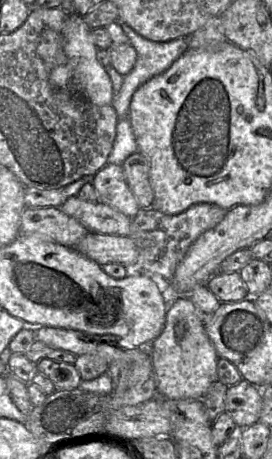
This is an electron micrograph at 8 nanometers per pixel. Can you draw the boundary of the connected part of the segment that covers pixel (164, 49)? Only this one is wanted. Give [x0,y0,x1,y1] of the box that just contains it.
[111,23,189,121]

